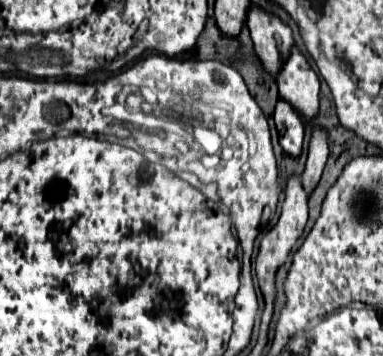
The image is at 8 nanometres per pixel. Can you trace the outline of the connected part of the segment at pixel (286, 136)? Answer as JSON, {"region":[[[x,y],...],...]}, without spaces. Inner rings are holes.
{"region":[[[279,100],[275,108],[275,124],[279,130],[279,142],[283,150],[291,156],[301,154],[301,144],[303,144],[303,120],[301,114],[289,104]]]}

